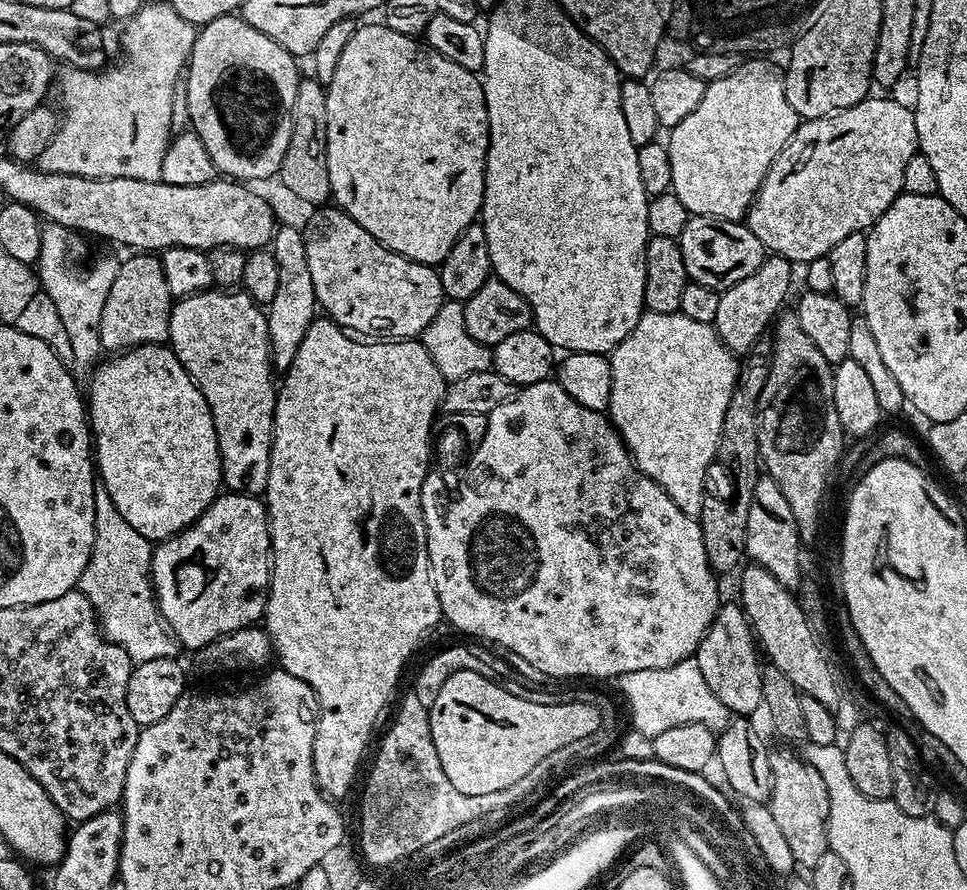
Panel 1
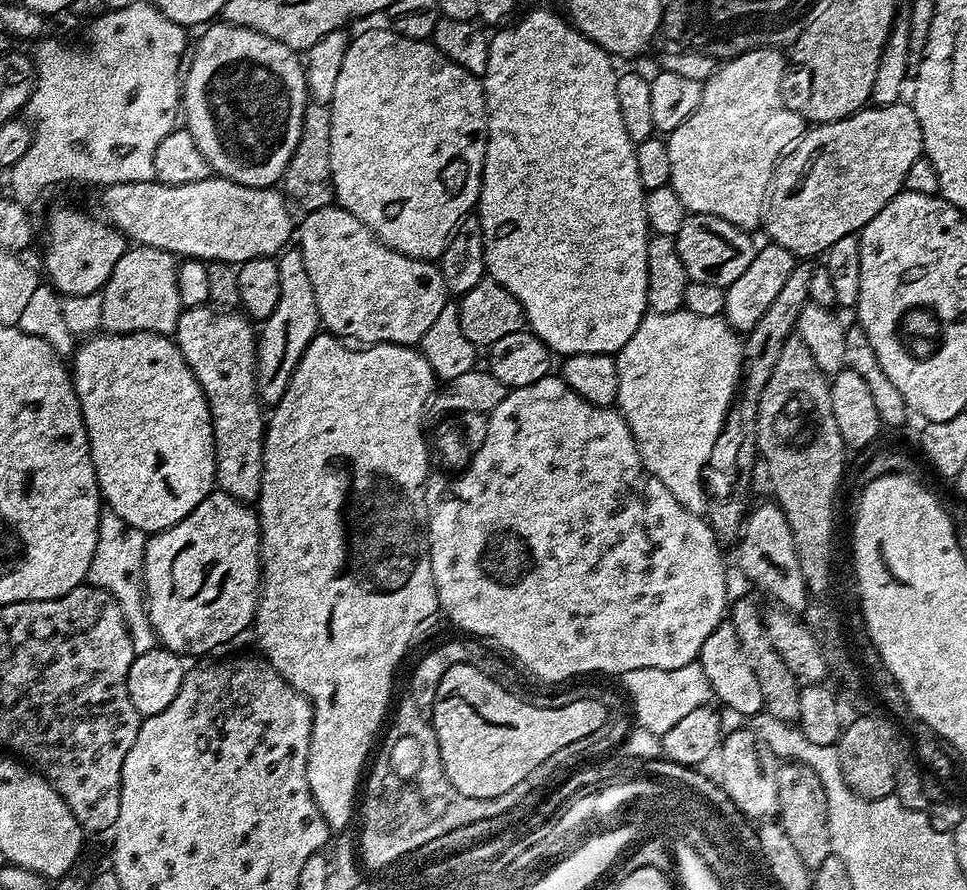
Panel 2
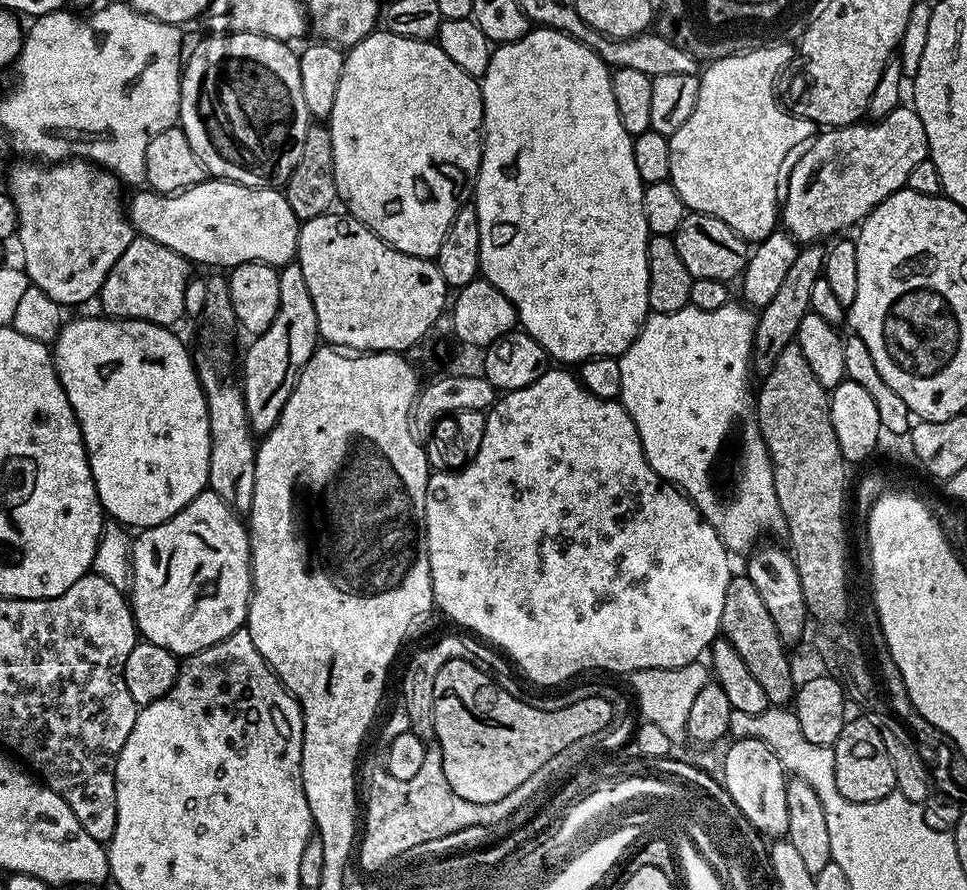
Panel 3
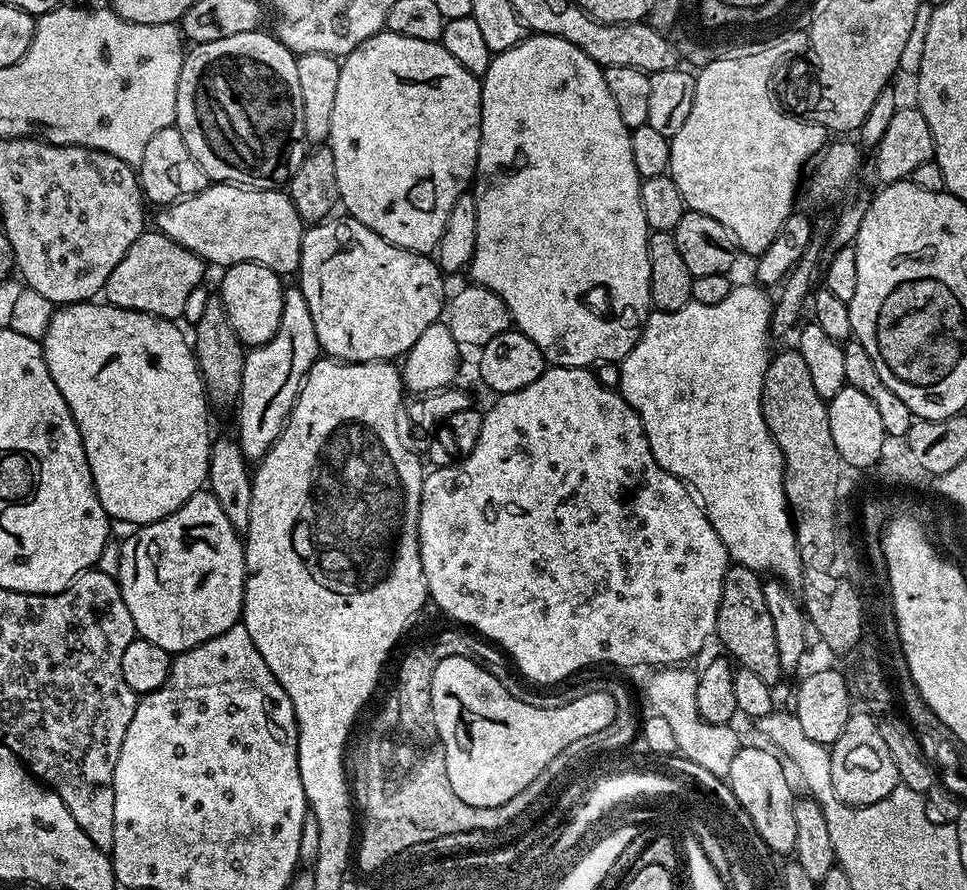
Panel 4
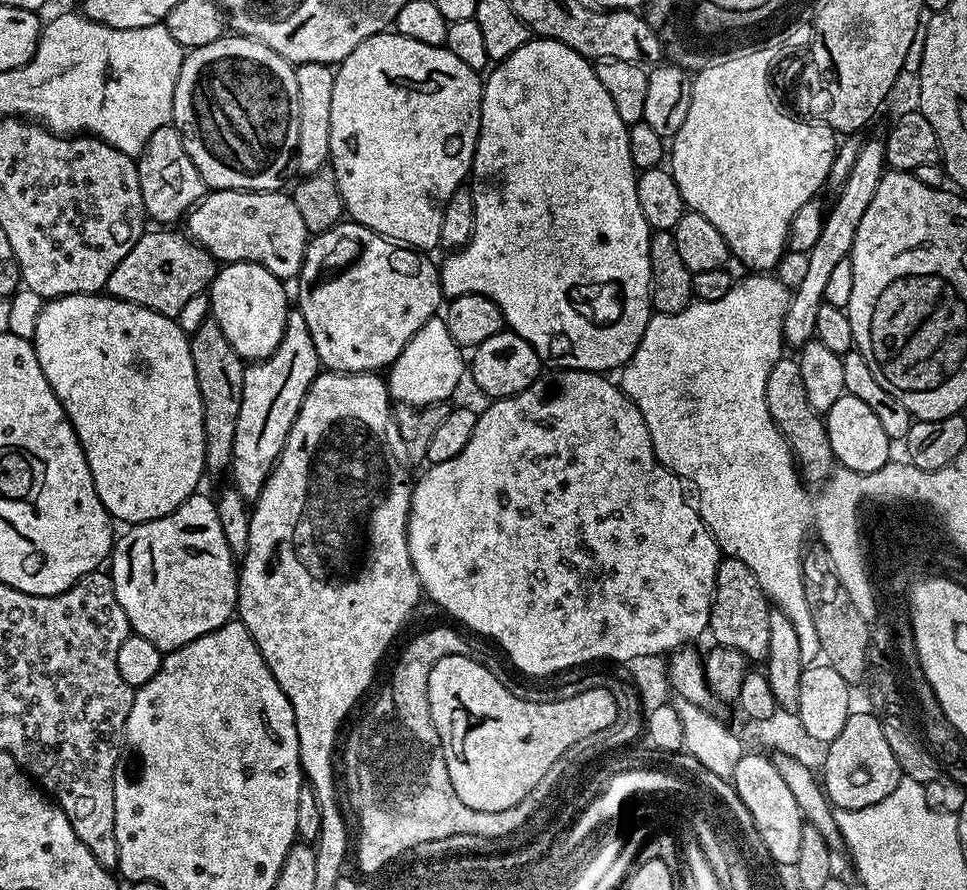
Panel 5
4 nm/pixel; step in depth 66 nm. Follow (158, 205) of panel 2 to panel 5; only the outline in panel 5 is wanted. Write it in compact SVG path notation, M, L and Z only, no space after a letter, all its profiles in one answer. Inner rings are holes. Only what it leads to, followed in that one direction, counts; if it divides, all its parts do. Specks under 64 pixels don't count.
M212 190L188 213L186 223L187 235L199 242L217 262L260 264L285 282L291 281L291 276L293 279L300 275L310 233L306 230L306 222L302 222L302 214L298 214L298 206L294 206L287 191Z

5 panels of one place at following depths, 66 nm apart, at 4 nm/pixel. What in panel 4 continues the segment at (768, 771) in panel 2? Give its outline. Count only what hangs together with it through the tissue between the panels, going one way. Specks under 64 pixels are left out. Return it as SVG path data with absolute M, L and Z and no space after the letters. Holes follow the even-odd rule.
M740 747L734 754L726 783L741 808L750 816L754 830L769 850L773 854L780 854L780 852L788 854L792 852L794 846L794 830L796 829L792 809L794 795L792 796L792 788L788 785L788 776L780 765L781 757L775 751L764 748Z

